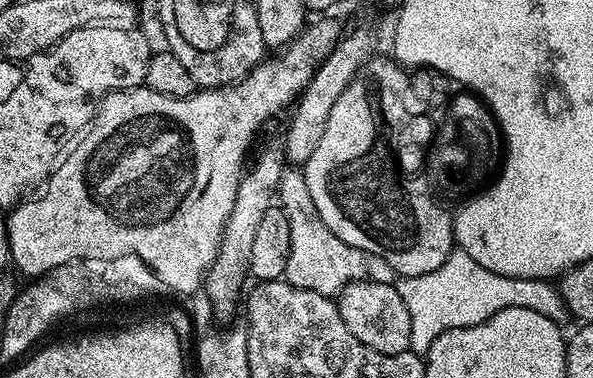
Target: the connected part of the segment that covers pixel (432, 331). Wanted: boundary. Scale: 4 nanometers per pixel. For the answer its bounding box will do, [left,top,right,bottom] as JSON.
[395,248,567,356]

